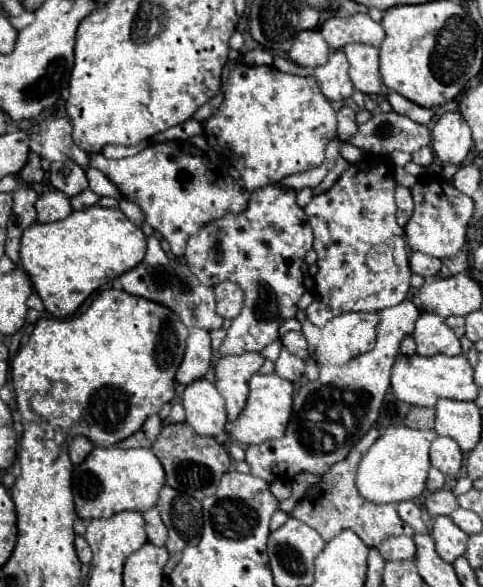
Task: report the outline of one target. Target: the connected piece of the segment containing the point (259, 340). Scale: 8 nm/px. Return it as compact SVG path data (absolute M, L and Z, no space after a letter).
M279 184L257 188L257 192L251 192L251 200L245 212L237 216L227 212L223 218L203 226L187 242L185 256L189 262L189 270L201 280L201 284L213 286L213 280L231 280L237 282L245 292L245 306L241 314L231 320L231 328L227 330L227 336L219 348L223 356L261 352L267 344L279 338L279 324L287 318L293 318L297 312L297 300L303 294L301 264L305 254L313 246L313 230L305 212L295 204L295 192L285 192L285 190L289 188L283 188Z

